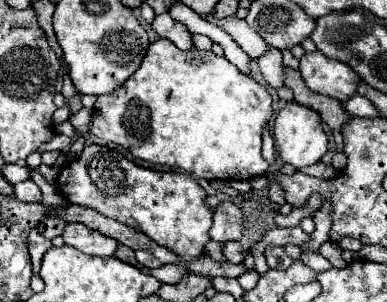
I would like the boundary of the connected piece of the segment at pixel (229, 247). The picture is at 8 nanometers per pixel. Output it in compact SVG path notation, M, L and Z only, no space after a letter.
M235 241L225 243L223 253L225 253L227 261L231 261L231 263L243 263L243 247L239 243L235 243Z

